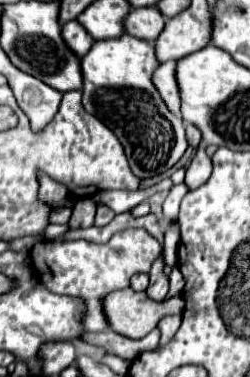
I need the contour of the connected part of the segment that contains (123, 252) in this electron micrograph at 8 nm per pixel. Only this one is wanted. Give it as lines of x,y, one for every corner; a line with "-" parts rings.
140,228
120,231
106,245
90,241
66,241
54,243
54,251
50,251
50,241
40,241
32,249
32,259
48,291
84,301
86,311
82,317
82,327
86,331
106,331
108,321
102,313
102,297
114,289
128,287
134,273
148,273
160,253
162,245
146,229

